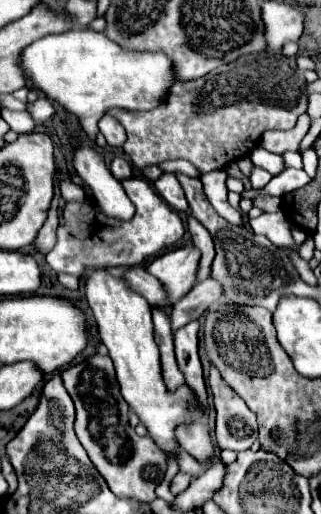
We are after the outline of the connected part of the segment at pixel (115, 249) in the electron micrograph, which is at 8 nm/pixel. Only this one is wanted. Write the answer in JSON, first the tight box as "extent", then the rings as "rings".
{"extent":[46,177,184,277],"rings":[[[132,177],[132,179],[124,179],[122,187],[124,187],[128,199],[132,201],[132,205],[136,209],[134,217],[128,219],[128,221],[104,217],[104,213],[96,205],[96,201],[92,201],[90,197],[86,197],[84,201],[68,201],[66,203],[66,207],[62,209],[64,223],[58,227],[58,243],[46,255],[46,263],[56,273],[70,273],[70,275],[76,275],[76,277],[86,277],[96,267],[124,267],[124,265],[130,265],[130,263],[142,263],[148,257],[154,257],[154,255],[162,253],[164,247],[172,247],[176,241],[182,239],[184,223],[182,223],[180,215],[172,207],[164,205],[164,199],[152,189],[150,181],[146,181],[144,177]]]}

